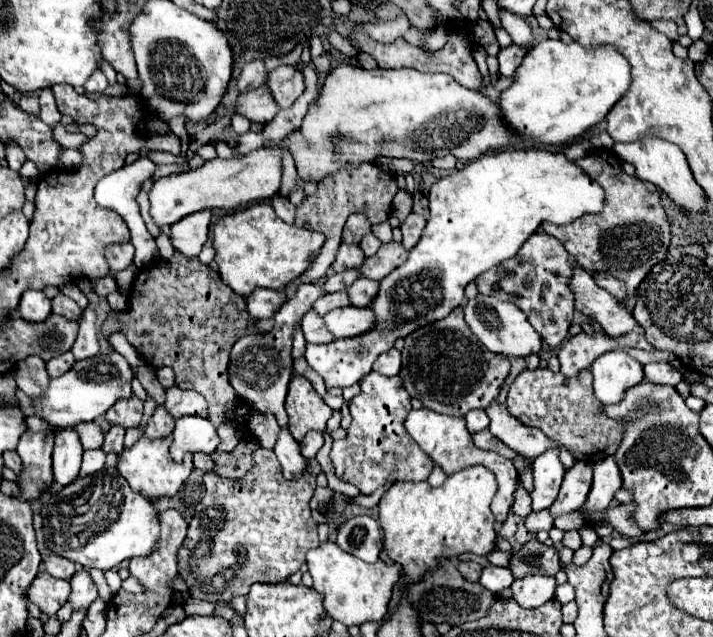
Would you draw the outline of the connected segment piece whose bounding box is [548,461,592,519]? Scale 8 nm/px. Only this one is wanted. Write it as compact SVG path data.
M576 461L576 465L566 471L558 499L548 509L552 513L552 517L556 519L560 515L578 511L588 497L590 485L592 485L592 465L588 465L584 461Z

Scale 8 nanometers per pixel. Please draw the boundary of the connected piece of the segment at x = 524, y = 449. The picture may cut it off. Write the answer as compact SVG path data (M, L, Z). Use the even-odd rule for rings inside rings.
M494 401L486 409L486 415L490 419L488 429L492 431L492 435L524 457L536 459L546 449L556 447L556 443L550 441L540 429L520 425L520 421L516 421L516 417L512 417L512 413L508 413L508 407L500 405L498 401Z

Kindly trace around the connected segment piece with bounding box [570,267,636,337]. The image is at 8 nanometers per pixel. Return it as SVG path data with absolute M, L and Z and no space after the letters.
M572 269L570 289L576 297L576 309L588 317L598 319L608 335L620 337L636 327L632 313L622 309L608 291L598 287L586 269Z

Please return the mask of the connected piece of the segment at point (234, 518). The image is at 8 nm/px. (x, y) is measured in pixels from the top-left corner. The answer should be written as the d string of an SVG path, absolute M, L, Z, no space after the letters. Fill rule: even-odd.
M258 447L254 451L254 465L242 479L220 477L214 471L204 475L206 493L202 501L196 505L194 517L188 527L188 535L178 551L180 575L186 581L190 595L202 601L230 601L236 595L246 595L254 583L278 583L288 579L292 573L300 569L304 563L304 555L308 549L318 547L318 523L312 521L310 515L310 499L316 489L316 475L320 473L320 465L316 459L308 461L306 471L296 479L288 481L280 473L280 463L270 449Z

